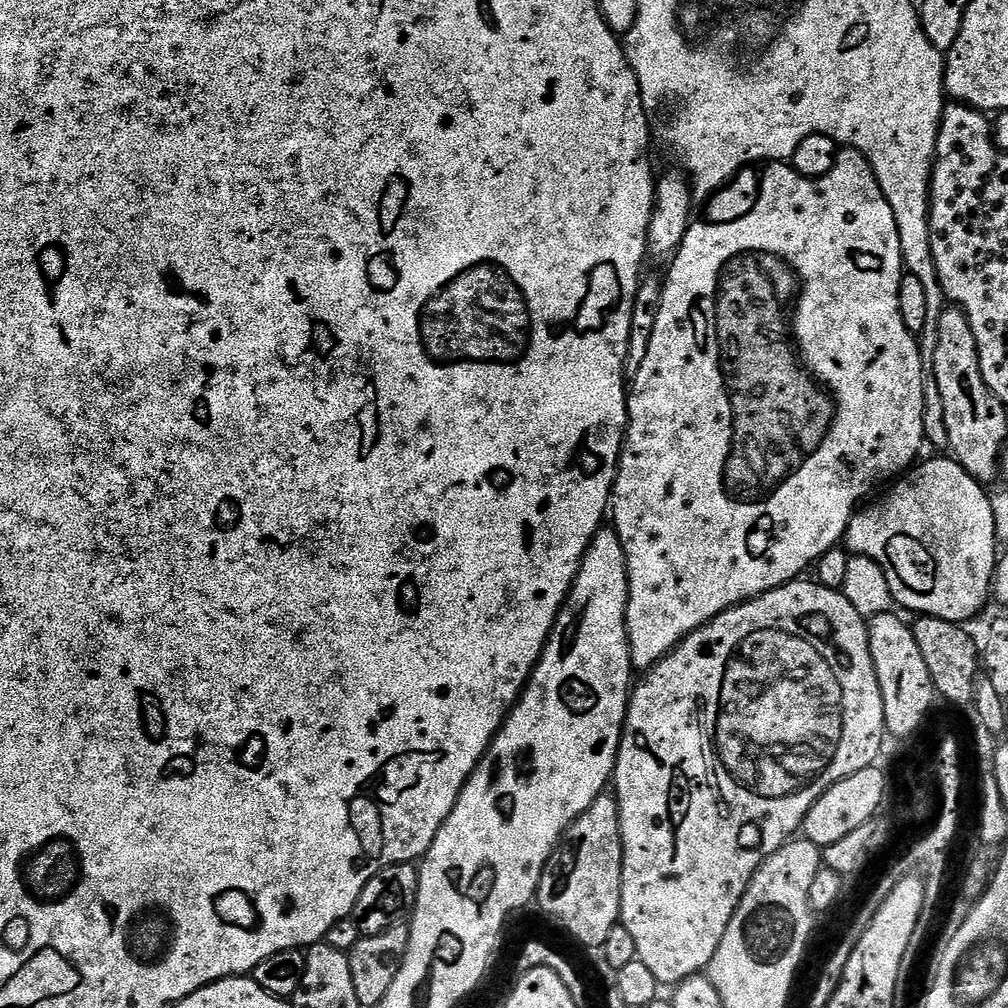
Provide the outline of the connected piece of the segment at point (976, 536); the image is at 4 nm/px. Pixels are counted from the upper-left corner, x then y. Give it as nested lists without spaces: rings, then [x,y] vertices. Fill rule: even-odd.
[[[951,458],[945,460],[928,460],[917,463],[907,474],[901,475],[899,479],[891,485],[892,493],[885,500],[880,500],[877,504],[872,504],[869,508],[861,507],[859,511],[853,515],[852,520],[848,524],[846,533],[846,548],[849,553],[865,556],[874,562],[878,562],[878,566],[882,570],[882,574],[886,574],[886,582],[890,586],[890,594],[896,600],[897,605],[902,609],[909,608],[913,614],[920,616],[933,616],[936,619],[944,619],[946,622],[963,625],[966,620],[972,620],[984,608],[984,603],[990,600],[992,596],[992,579],[996,577],[996,561],[998,559],[998,541],[995,532],[994,513],[991,510],[991,502],[989,493],[986,491],[985,485],[979,480],[973,478],[962,465],[957,464]]]

